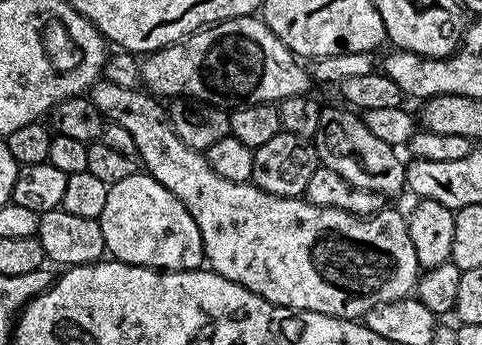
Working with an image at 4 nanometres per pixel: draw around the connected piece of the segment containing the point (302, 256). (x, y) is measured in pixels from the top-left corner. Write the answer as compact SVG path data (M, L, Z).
M100 78L89 89L89 96L104 121L125 126L125 130L133 134L138 159L141 164L143 159L147 167L144 168L146 175L161 182L161 186L172 192L187 207L189 214L193 214L193 222L197 222L197 230L201 230L206 263L210 271L221 278L239 284L278 308L294 308L297 312L316 312L353 321L366 317L367 312L373 310L373 306L381 306L381 302L405 300L414 293L421 265L409 239L404 213L394 212L387 206L376 216L354 216L345 210L313 206L305 198L274 196L250 182L229 182L229 178L221 178L221 174L209 166L200 149L181 142L171 125L168 109L162 108L154 95Z

